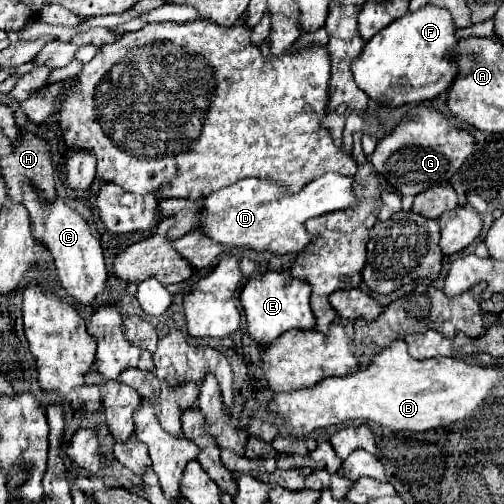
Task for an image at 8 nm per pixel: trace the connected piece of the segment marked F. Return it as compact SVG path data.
M432 4L404 14L404 18L396 18L396 22L366 42L362 54L352 62L356 84L374 102L384 106L404 106L408 102L416 104L436 98L450 88L458 72L458 60L454 56L458 38L454 32L456 24L448 10Z

